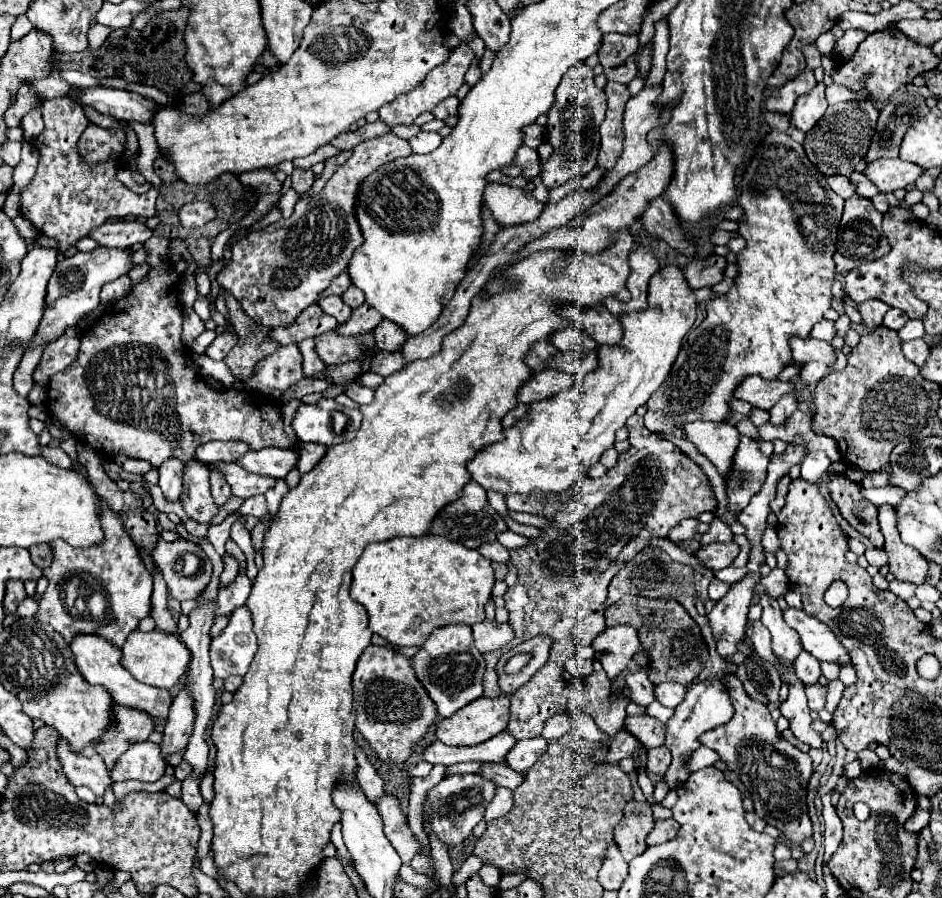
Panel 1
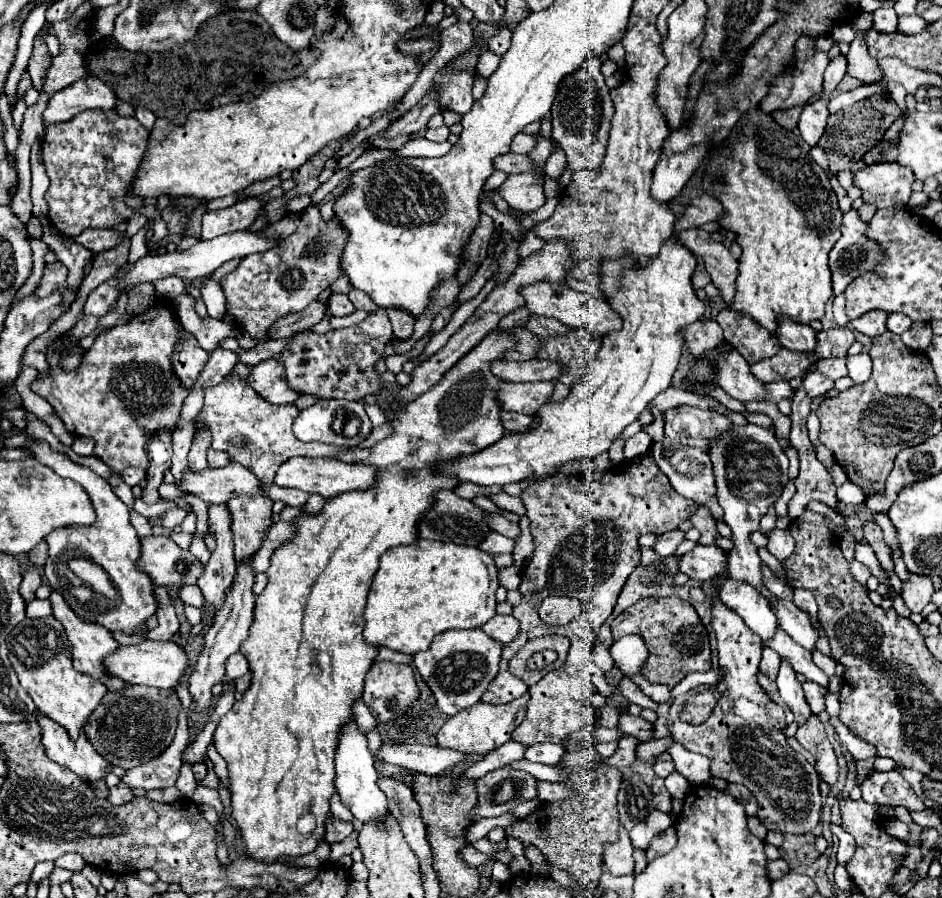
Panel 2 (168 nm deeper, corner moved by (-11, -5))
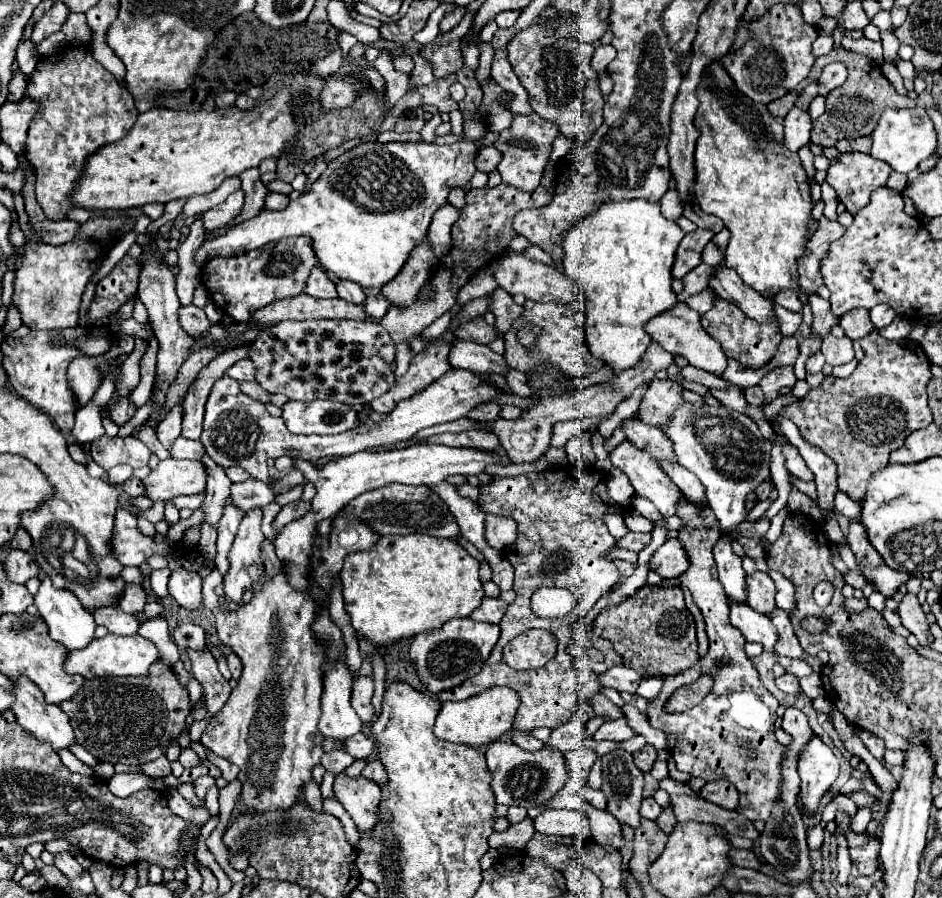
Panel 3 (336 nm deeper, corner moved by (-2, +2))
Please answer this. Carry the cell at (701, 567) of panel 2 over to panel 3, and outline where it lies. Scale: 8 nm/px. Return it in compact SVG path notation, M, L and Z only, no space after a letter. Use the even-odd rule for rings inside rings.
M677 537L667 539L665 545L651 557L651 569L655 569L661 577L679 577L687 571L687 565L687 551Z

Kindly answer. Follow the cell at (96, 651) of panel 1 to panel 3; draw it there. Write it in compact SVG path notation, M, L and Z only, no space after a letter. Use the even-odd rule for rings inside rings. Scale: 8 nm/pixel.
M45 577L41 581L41 587L35 595L35 605L39 607L39 613L41 617L47 621L49 625L49 635L53 637L53 641L61 643L65 649L69 651L75 651L75 649L83 649L87 647L95 637L95 621L93 621L93 615L81 605L79 599L75 599L75 595L71 591L65 591L65 589L55 589L51 585L51 579Z

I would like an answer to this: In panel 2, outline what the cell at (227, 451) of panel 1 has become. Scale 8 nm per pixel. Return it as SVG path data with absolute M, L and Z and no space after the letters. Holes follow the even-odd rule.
M208 450L208 464L212 466L212 468L220 468L220 466L226 466L226 464L230 464L230 460L228 460L228 454L226 452L218 452L218 450Z

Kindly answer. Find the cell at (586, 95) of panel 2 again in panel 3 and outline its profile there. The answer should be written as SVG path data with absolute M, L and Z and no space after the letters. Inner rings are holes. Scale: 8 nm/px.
M539 25L521 31L507 45L509 63L513 65L521 85L527 89L533 111L539 117L553 121L559 127L559 135L571 143L589 141L595 129L603 123L605 99L599 91L597 73L591 67L593 51L591 43L567 43L565 39L555 39Z

